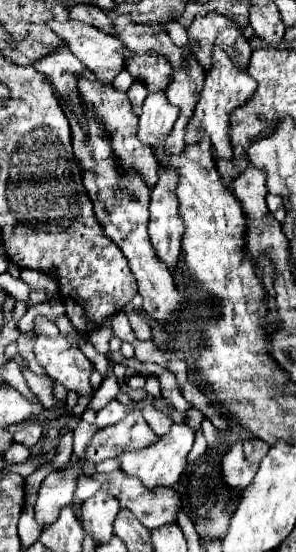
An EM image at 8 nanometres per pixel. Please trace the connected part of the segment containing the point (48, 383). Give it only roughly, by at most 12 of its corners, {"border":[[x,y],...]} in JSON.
{"border":[[29,369],[23,373],[29,389],[39,395],[45,409],[57,405],[53,381],[37,377]]}

